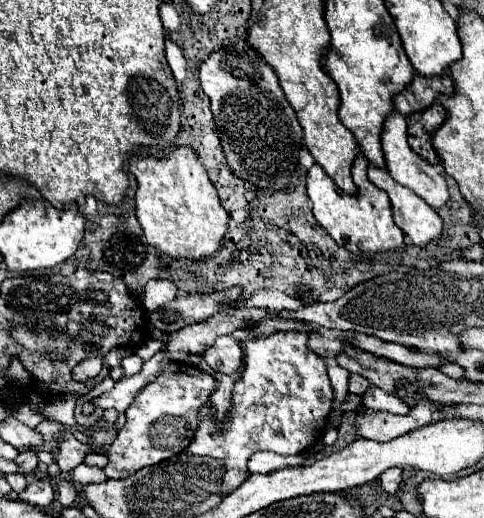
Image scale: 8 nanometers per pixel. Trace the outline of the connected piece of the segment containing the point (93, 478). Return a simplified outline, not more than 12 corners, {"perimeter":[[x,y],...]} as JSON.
{"perimeter":[[78,465],[74,483],[104,483],[108,477],[98,467]]}

